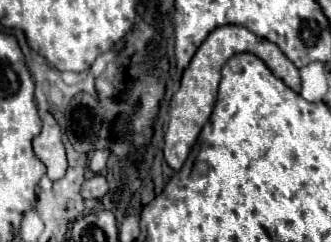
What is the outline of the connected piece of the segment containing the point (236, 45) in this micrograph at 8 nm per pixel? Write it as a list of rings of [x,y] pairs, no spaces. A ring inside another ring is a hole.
[[[223,25],[217,27],[209,33],[209,37],[201,43],[201,47],[197,49],[197,53],[193,55],[189,67],[183,71],[183,79],[181,79],[181,87],[179,91],[171,97],[171,109],[169,109],[169,123],[167,123],[167,131],[165,131],[165,161],[169,163],[171,169],[179,171],[191,151],[191,145],[197,141],[203,125],[207,123],[215,99],[217,99],[217,89],[219,89],[219,79],[221,79],[221,67],[225,65],[225,61],[229,57],[233,57],[235,53],[241,51],[249,51],[253,55],[257,55],[259,59],[263,59],[263,63],[273,71],[275,77],[283,79],[293,91],[301,91],[301,77],[299,77],[299,69],[281,53],[281,49],[267,41],[261,39],[257,35],[253,35],[251,31],[247,31],[241,25]]]

